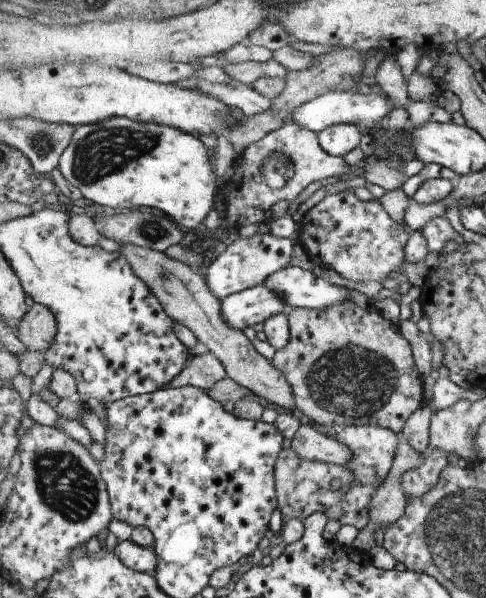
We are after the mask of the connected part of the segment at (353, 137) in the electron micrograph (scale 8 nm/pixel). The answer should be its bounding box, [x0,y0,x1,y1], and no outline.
[318,123,364,158]

